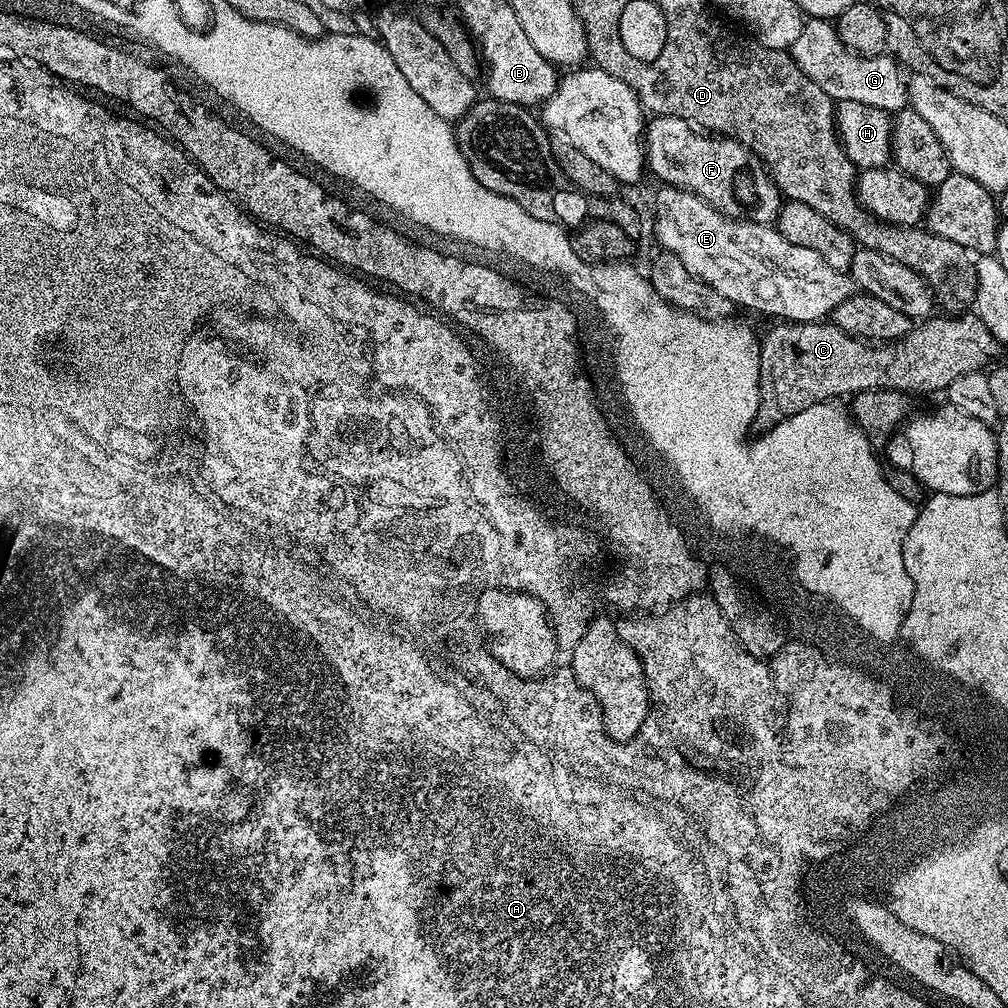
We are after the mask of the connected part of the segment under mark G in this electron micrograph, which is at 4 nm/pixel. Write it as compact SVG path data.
M805 19L802 34L798 34L797 40L792 43L790 55L802 74L818 82L833 101L862 102L862 106L874 106L889 114L909 107L908 86L901 65L888 54L858 56L849 52L832 20Z

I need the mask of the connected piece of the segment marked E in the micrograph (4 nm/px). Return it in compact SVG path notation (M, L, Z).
M671 186L661 189L656 196L656 236L660 239L659 247L674 254L686 266L686 270L690 270L690 274L718 290L722 298L730 298L737 309L765 312L784 322L815 324L831 317L834 309L853 295L854 285L848 272L839 272L834 270L834 266L826 266L826 262L822 262L814 250L806 250L806 246L794 246L794 242L786 242L786 238L782 238L780 231L772 224L735 220L692 192Z

